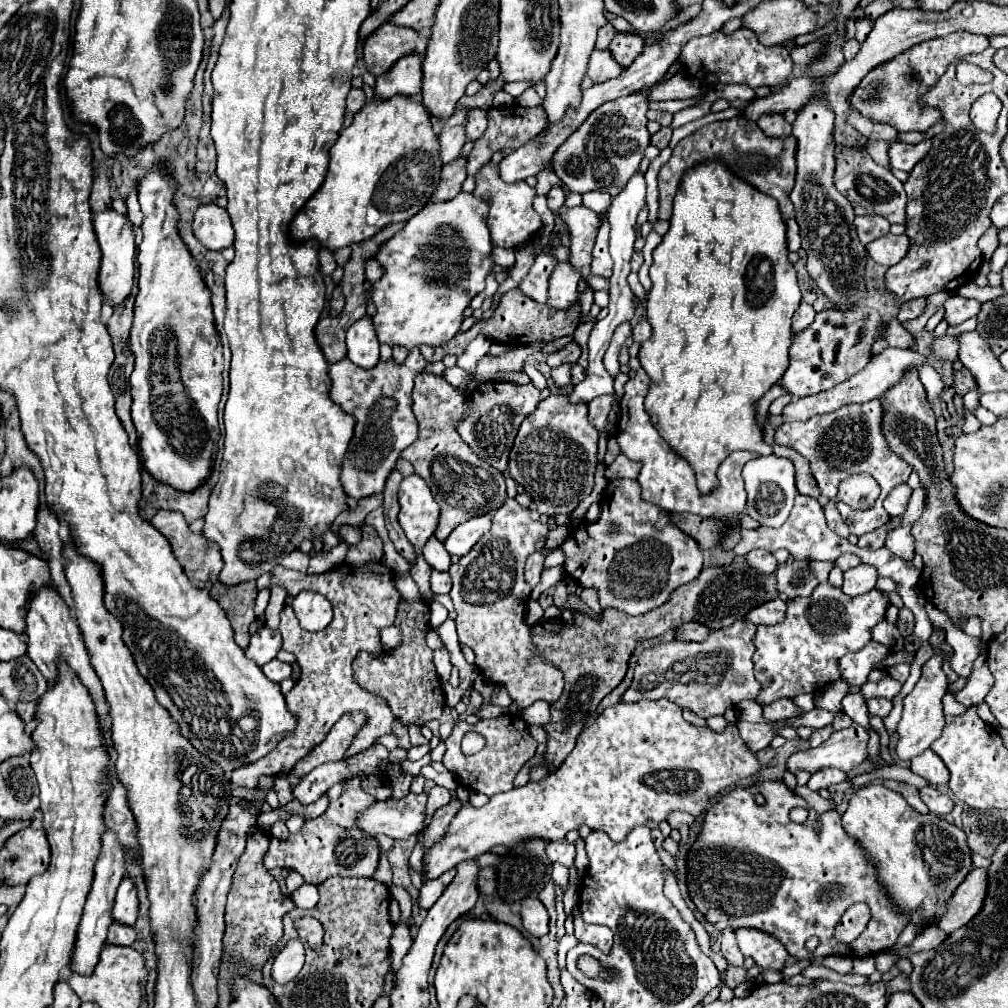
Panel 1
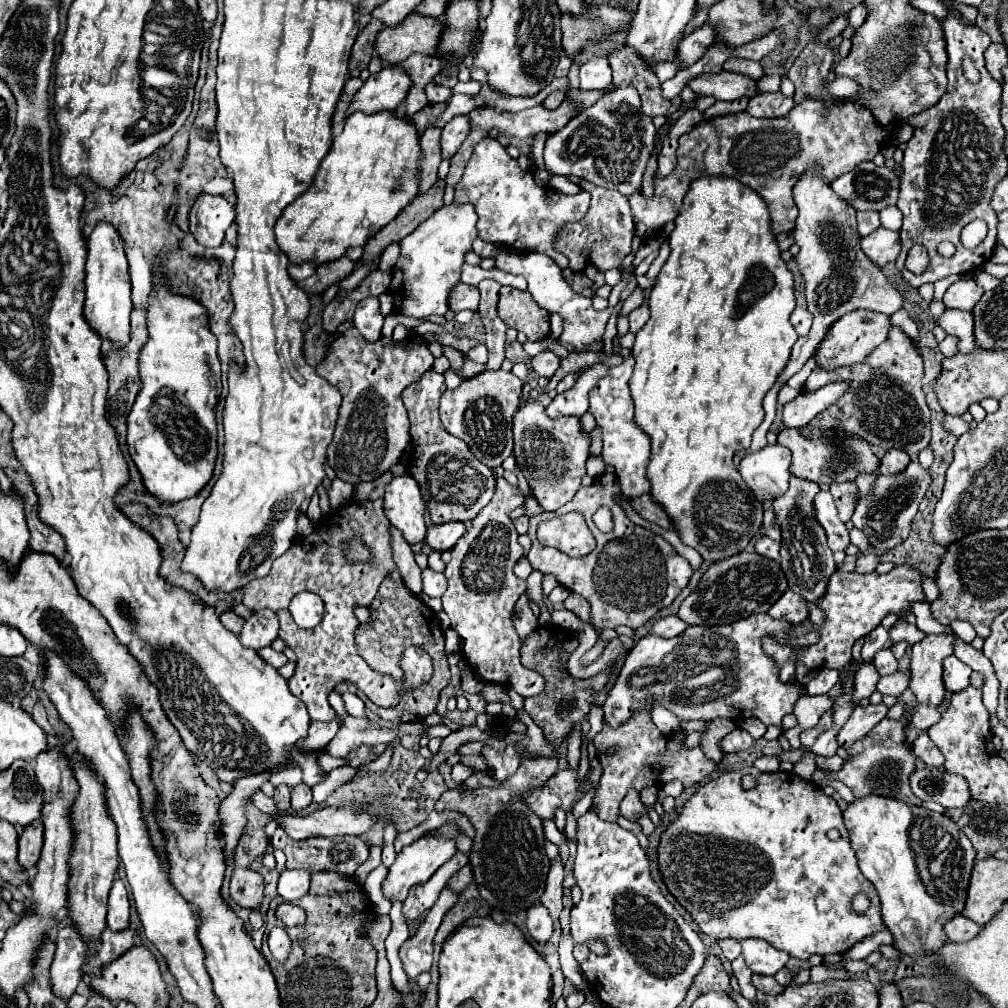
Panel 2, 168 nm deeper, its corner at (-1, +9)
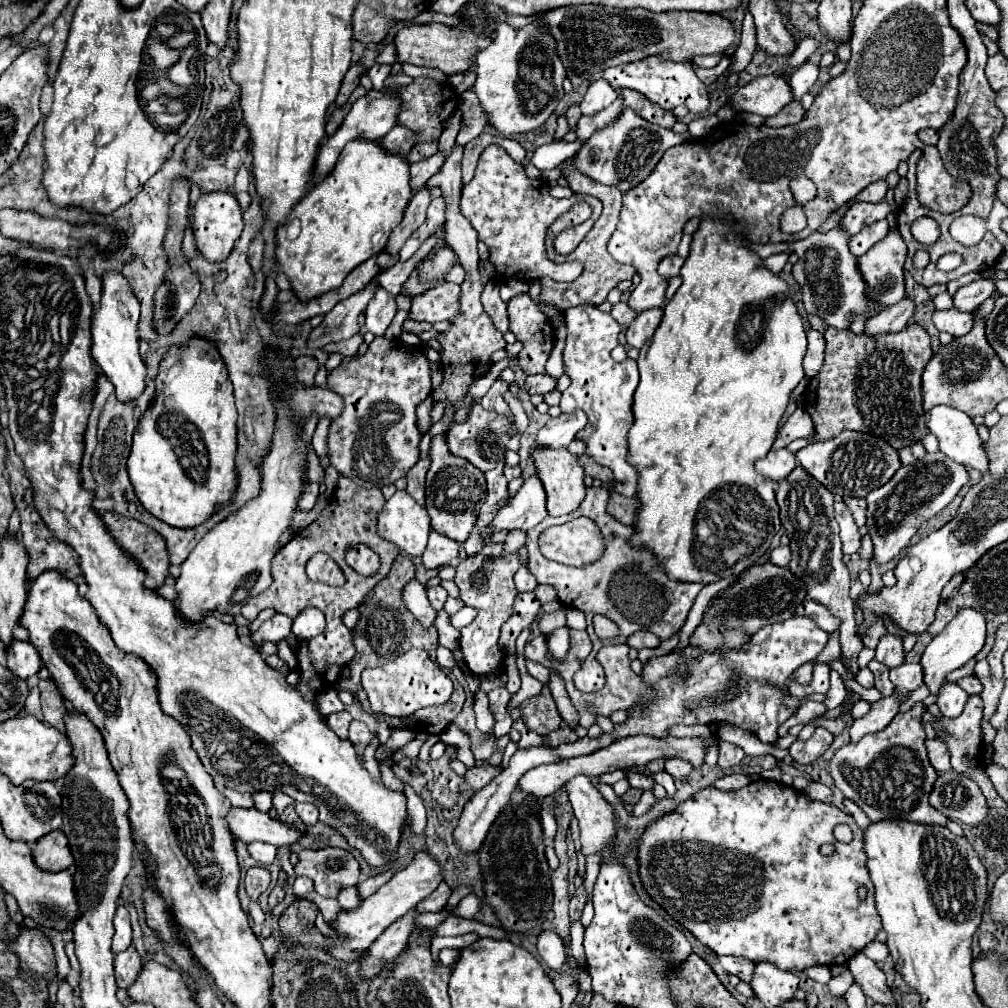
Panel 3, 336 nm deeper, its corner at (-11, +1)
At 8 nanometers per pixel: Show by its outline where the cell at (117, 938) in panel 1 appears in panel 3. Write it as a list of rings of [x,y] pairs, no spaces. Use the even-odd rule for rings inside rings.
[[[129,946],[121,954],[115,954],[115,978],[117,978],[117,986],[123,988],[123,990],[127,990],[139,978],[141,968],[143,968],[143,960],[137,954],[135,946]]]

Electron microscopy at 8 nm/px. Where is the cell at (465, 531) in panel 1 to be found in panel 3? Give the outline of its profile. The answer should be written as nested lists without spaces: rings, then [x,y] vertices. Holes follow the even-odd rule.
[[[431,532],[429,544],[421,554],[421,562],[425,568],[443,568],[457,556],[459,556],[459,542],[447,540],[447,536],[439,536],[439,532]]]

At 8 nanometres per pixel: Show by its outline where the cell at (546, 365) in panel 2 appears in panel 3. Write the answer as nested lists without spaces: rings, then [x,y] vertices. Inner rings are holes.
[[[529,376],[527,380],[525,380],[525,386],[523,386],[531,396],[533,394],[547,394],[547,392],[551,392],[553,388],[555,388],[555,378],[551,378],[551,376]]]

